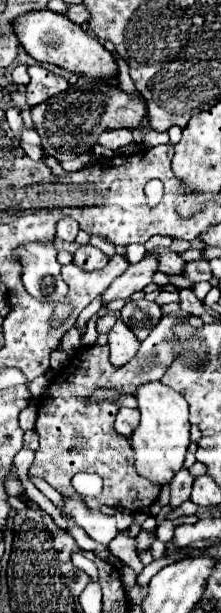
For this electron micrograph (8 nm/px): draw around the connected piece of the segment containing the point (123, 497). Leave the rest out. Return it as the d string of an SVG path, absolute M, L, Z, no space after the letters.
M182 312L162 316L160 324L142 342L134 360L130 360L122 368L114 368L110 364L109 346L94 344L82 348L64 368L60 368L54 374L38 404L36 432L40 436L40 448L36 450L36 460L30 468L30 474L42 476L62 496L70 496L76 494L72 488L72 476L76 472L96 472L104 480L104 490L100 492L100 496L82 497L90 508L112 504L128 512L148 512L148 506L152 506L158 500L160 488L138 476L134 468L130 442L118 432L114 432L114 418L122 406L110 400L102 402L88 400L98 388L112 388L118 390L120 394L134 396L138 386L142 386L144 382L160 380L174 360L174 354L166 352L166 342L174 340L172 324L176 324L178 320L186 320L186 316Z

